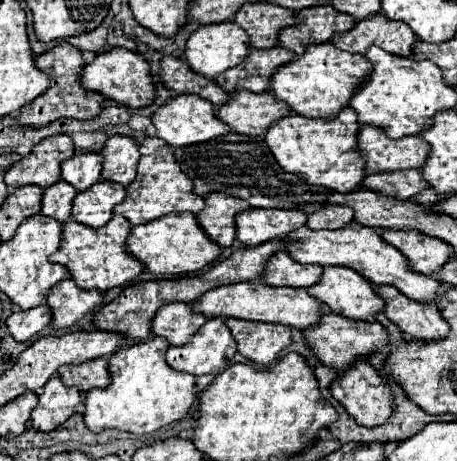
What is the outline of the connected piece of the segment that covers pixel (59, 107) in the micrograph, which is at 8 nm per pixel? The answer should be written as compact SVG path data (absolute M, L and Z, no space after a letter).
M61 42L59 46L51 48L49 52L37 56L37 66L47 72L49 76L55 76L55 82L51 82L51 88L45 90L41 96L37 96L33 102L25 104L17 116L19 124L21 126L45 126L53 120L59 120L59 118L77 118L77 120L89 120L89 118L95 118L101 108L103 108L103 102L105 98L99 94L99 92L91 92L91 90L85 90L81 86L81 80L79 80L79 74L83 70L87 62L83 60L83 54L79 48L71 46L69 42Z

